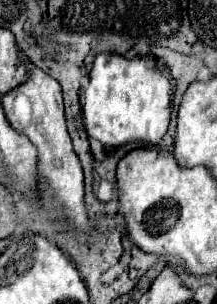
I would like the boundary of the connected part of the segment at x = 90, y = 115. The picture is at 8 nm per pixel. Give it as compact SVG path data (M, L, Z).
M99 53L89 73L89 85L83 93L83 115L89 137L109 147L129 141L157 143L169 127L173 101L173 83L165 67L151 55L133 59L117 53Z

